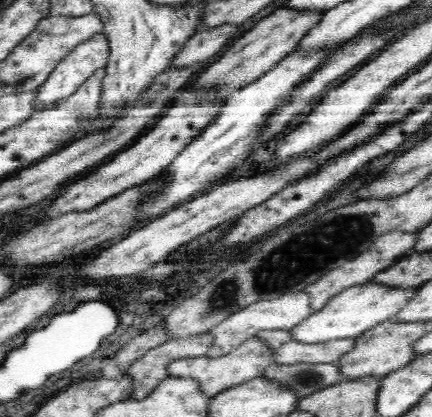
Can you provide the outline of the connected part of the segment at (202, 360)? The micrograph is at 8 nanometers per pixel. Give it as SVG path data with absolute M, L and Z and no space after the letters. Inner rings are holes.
M252 336L249 340L243 341L239 346L232 349L231 352L222 354L220 357L210 358L204 355L193 358L178 358L171 361L165 369L170 376L197 381L201 392L211 398L214 394L220 393L220 390L258 376L261 377L263 369L274 362L271 349L263 341L257 339L257 336Z

